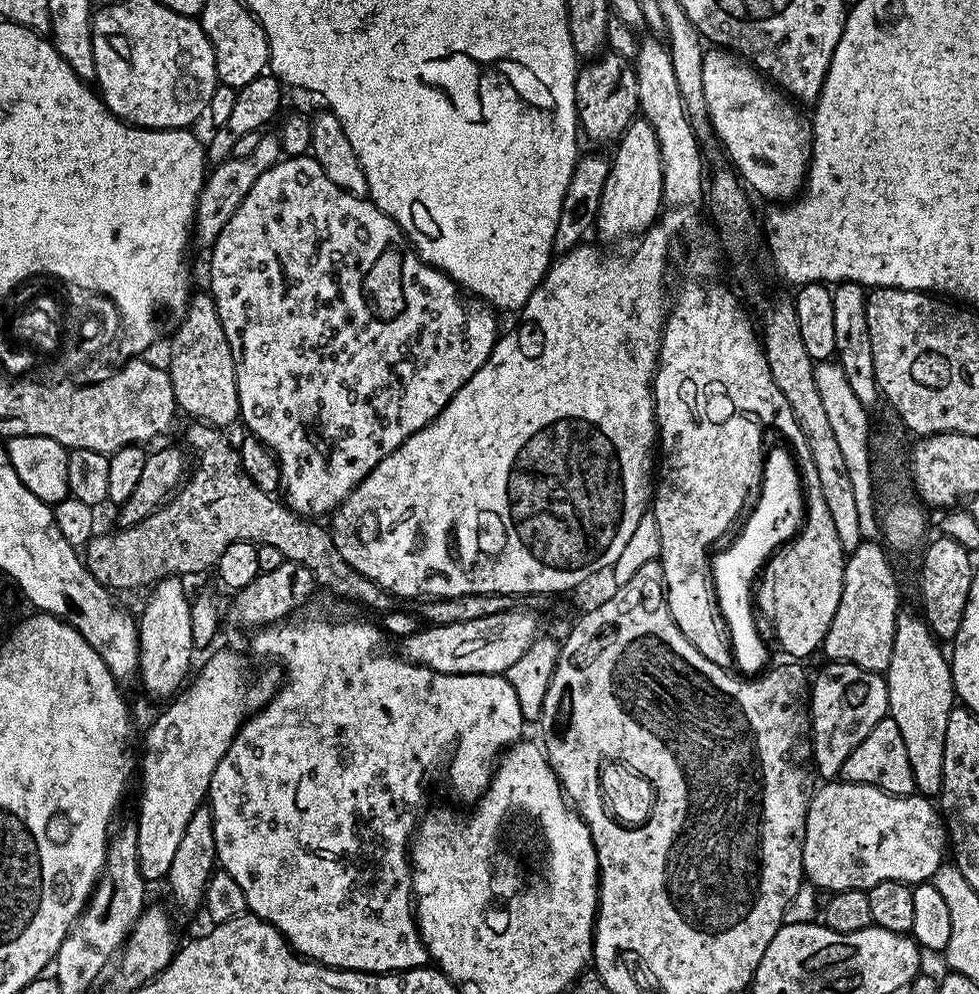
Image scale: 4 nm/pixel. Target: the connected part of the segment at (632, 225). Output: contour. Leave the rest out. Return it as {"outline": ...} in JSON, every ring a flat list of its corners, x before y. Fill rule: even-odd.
{"outline":[[643,118,632,121,616,141,608,165,606,186,602,190,600,209,596,215,595,231,604,240,624,240,627,236,639,237,657,223,660,206,665,203,663,194,662,153,654,126]]}

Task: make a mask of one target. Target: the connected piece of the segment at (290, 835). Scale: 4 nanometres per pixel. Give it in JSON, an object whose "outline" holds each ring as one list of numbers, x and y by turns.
{"outline":[[308,616,305,620,295,620,265,627,253,635,256,636,252,640,253,654,265,656,268,662,275,662,277,665,284,664,282,672,286,679,276,689,275,696,259,712,244,721,244,725,232,739,232,745,214,770,206,804,212,809,219,867,228,872,230,878,238,882,238,886,242,886,242,894,246,894,248,912,275,926,285,936,289,946,306,960,325,964,327,968,345,968,355,972,397,973,425,967,430,957,420,937,420,929,414,915,410,863,410,841,426,808,424,779,427,778,428,771,438,767,440,759,456,744,456,753,453,754,452,765,448,768,448,780,452,783,458,799,469,802,479,800,492,780,498,757,523,737,520,735,524,732,526,721,522,714,522,706,518,706,518,694,514,694,514,686,510,686,507,675,504,674,446,674,435,672,425,664,411,664,399,654,391,656,384,650,385,633,368,620,336,621,326,620,322,616]]}

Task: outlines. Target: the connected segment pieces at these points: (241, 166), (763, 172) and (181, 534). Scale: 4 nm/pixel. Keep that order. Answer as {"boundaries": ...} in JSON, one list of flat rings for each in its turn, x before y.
{"boundaries":[[[261,135,258,146,254,146,254,151,251,154,246,154,246,158,232,156,222,161,221,164,215,165,211,169,212,173,207,173,196,203,195,247,197,244,204,250,211,250,218,234,222,234,222,226,226,226,226,222,230,222,230,218,234,218,234,210,238,210,242,198,246,198,246,194,250,194,250,186,254,186,254,182,258,182,258,178,262,178,262,174,266,174,266,170,270,170,270,166,274,166,281,160,279,138,267,135]],[[710,48,705,51,702,90,706,97,711,131,716,131,717,138,724,143,732,159,731,167,741,181,753,193,756,191,758,195,772,200,768,202,791,201,803,189,804,181,808,178,808,159,812,156,812,125,809,117,803,116,787,95,768,83,751,65,725,49]],[[199,422,189,423,184,432,184,440,196,451,197,460,184,483,176,489,174,495,165,500,154,514,142,518,142,522,121,527,121,532,112,532,109,536,93,535,82,549,84,565,94,574,94,578,102,587,109,590,116,588,144,588,155,585,165,578,189,578,195,572,215,569,218,558,234,542,250,542,254,545,274,546,284,555,285,560,298,562,314,574,317,585,321,589,329,588,336,596,349,600,352,604,361,604,364,608,377,608,383,614,393,607,394,600,388,591,378,586,370,578,358,574,342,554,338,554,338,546,334,542,331,531,324,528,323,523,312,518,305,518,293,512,283,499,273,493,263,492,240,464,240,453,235,443,224,437,225,433,211,424]]]}

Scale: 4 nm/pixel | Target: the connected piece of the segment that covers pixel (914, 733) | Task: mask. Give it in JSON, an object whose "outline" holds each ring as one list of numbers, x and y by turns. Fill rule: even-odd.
{"outline":[[904,610,896,617,894,650,886,673,888,710,894,722,898,722,898,730,902,730,902,742,906,742,906,755,910,757,910,770,914,770,916,792,929,798,940,794,946,722,954,707,952,666,945,649,943,652,939,646,937,637,919,615,911,616,908,610]]}

